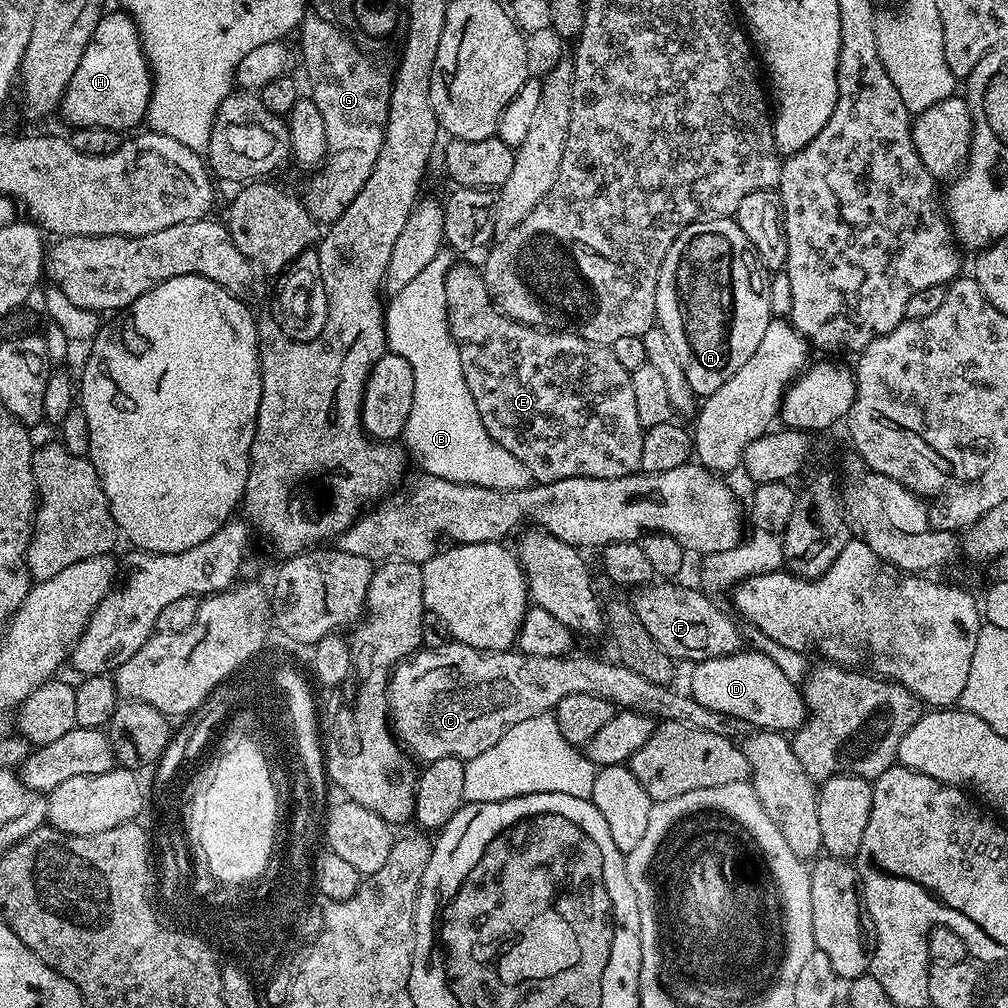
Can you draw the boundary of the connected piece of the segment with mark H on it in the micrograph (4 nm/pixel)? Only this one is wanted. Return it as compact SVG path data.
M105 11L100 17L90 38L90 46L86 46L86 54L82 54L82 62L78 62L78 70L74 70L74 78L70 78L70 86L66 86L64 96L60 99L59 115L64 115L65 122L72 128L106 126L124 134L127 133L127 128L132 128L135 124L143 125L148 115L148 103L152 97L152 70L144 56L140 30L127 12L115 11Z

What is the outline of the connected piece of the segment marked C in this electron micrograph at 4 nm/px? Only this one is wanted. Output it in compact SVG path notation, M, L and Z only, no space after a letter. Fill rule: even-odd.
M455 642L441 648L424 648L401 660L390 673L391 727L399 743L417 761L453 756L467 762L478 758L482 750L490 750L518 722L551 713L566 694L594 694L617 709L643 712L660 722L682 722L694 726L694 730L710 730L710 734L729 738L749 735L749 724L730 714L718 714L718 710L706 710L687 691L675 692L675 687L650 682L619 662L611 664L608 660L576 655L538 658L519 650L491 652Z

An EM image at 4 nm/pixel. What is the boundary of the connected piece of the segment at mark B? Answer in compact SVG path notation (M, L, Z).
M441 250L434 258L434 262L429 262L426 266L426 270L422 270L422 274L418 274L418 278L414 278L414 282L408 283L397 296L391 297L386 304L384 333L388 339L388 351L398 354L402 358L406 358L406 362L410 362L410 370L414 370L414 402L410 406L410 418L404 427L402 444L409 457L414 461L415 467L417 464L417 466L420 467L419 471L425 476L446 478L446 482L458 482L459 484L473 484L474 486L496 488L500 492L513 492L519 488L527 488L533 483L530 470L526 470L526 466L522 466L522 462L518 462L518 458L514 458L514 454L510 454L510 450L498 446L494 442L494 438L490 438L486 426L482 426L482 414L478 414L478 406L474 406L474 398L470 394L470 386L466 386L466 378L462 374L462 358L458 358L456 343L454 342L452 331L448 325L448 306L446 304L446 274L452 268L453 263L453 253L448 250Z

